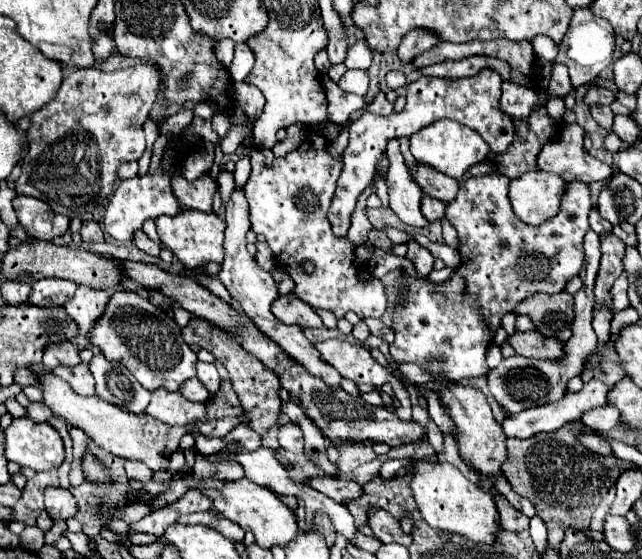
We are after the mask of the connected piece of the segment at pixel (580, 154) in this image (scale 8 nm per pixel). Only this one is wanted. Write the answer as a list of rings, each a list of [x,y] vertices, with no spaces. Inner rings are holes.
[[[578,124],[564,126],[560,136],[540,150],[536,168],[564,176],[568,182],[580,180],[590,184],[594,180],[606,180],[612,174],[612,168],[584,150],[582,134],[584,130]]]

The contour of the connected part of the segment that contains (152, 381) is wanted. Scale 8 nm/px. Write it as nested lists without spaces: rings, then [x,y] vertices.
[[[114,292],[106,304],[104,316],[96,320],[88,342],[88,346],[94,352],[102,352],[106,360],[124,362],[134,378],[150,392],[154,392],[154,388],[176,392],[184,380],[196,376],[194,366],[198,358],[182,340],[182,332],[176,320],[138,292]]]

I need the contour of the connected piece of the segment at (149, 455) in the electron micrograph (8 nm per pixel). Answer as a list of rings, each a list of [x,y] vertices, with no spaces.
[[[36,370],[36,372],[40,376],[42,388],[44,388],[44,402],[58,418],[66,420],[68,424],[72,424],[76,428],[82,428],[90,440],[94,440],[100,448],[108,450],[110,454],[116,454],[126,460],[140,460],[154,472],[166,470],[168,462],[170,462],[170,454],[176,450],[176,444],[180,442],[180,438],[184,434],[196,430],[194,424],[168,426],[160,420],[154,420],[148,414],[134,416],[114,404],[104,402],[98,396],[80,396],[80,394],[72,392],[72,388],[68,388],[68,382],[52,376],[50,370]]]

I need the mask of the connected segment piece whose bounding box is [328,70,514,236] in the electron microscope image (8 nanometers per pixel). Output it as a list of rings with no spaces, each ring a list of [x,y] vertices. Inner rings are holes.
[[[484,70],[476,76],[470,78],[418,78],[416,82],[408,84],[406,90],[406,106],[402,112],[392,112],[390,116],[376,116],[376,114],[364,114],[356,122],[350,124],[350,144],[344,150],[344,170],[338,180],[336,194],[332,198],[332,206],[328,212],[328,220],[332,224],[332,232],[336,236],[346,236],[350,228],[350,216],[354,212],[356,200],[360,192],[374,180],[376,174],[376,164],[380,156],[386,150],[386,142],[392,138],[404,138],[412,136],[414,132],[426,128],[426,124],[432,124],[442,118],[456,120],[474,132],[478,132],[484,142],[490,146],[492,154],[506,152],[508,144],[512,144],[514,138],[514,120],[506,114],[500,112],[500,88],[502,80],[498,72]],[[442,98],[442,102],[440,102]]]

